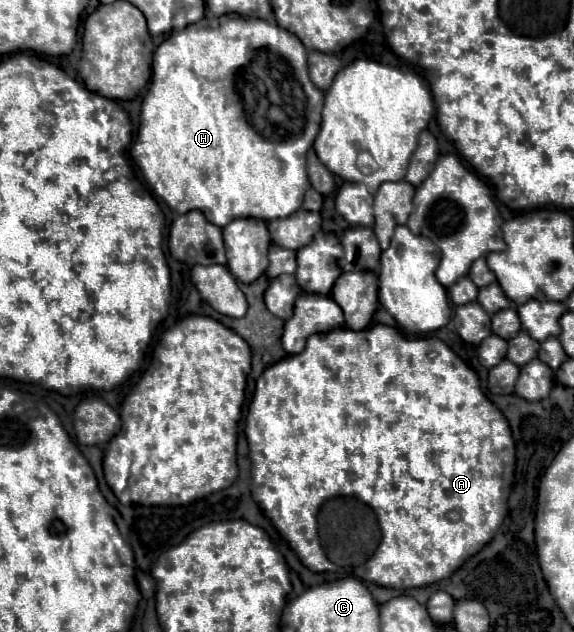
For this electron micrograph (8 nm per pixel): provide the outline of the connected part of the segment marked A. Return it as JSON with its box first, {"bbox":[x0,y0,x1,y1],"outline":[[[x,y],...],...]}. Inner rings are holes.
{"bbox":[245,324,515,588],"outline":[[[383,324],[359,332],[335,328],[309,336],[301,354],[285,356],[265,368],[259,376],[245,420],[245,436],[253,464],[253,500],[285,536],[301,562],[313,572],[341,572],[355,578],[363,576],[363,580],[385,588],[425,588],[451,576],[467,558],[477,554],[495,536],[505,516],[503,494],[507,494],[505,482],[509,480],[505,464],[515,464],[511,428],[499,408],[481,392],[479,378],[471,366],[459,356],[455,358],[455,352],[439,338],[405,338],[397,328]]]}

